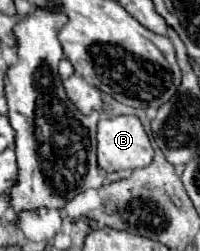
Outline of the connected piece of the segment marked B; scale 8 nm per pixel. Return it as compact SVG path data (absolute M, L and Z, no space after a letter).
M114 116L114 118L100 118L98 122L98 166L104 172L116 170L136 170L150 164L154 156L154 148L150 138L136 116Z

